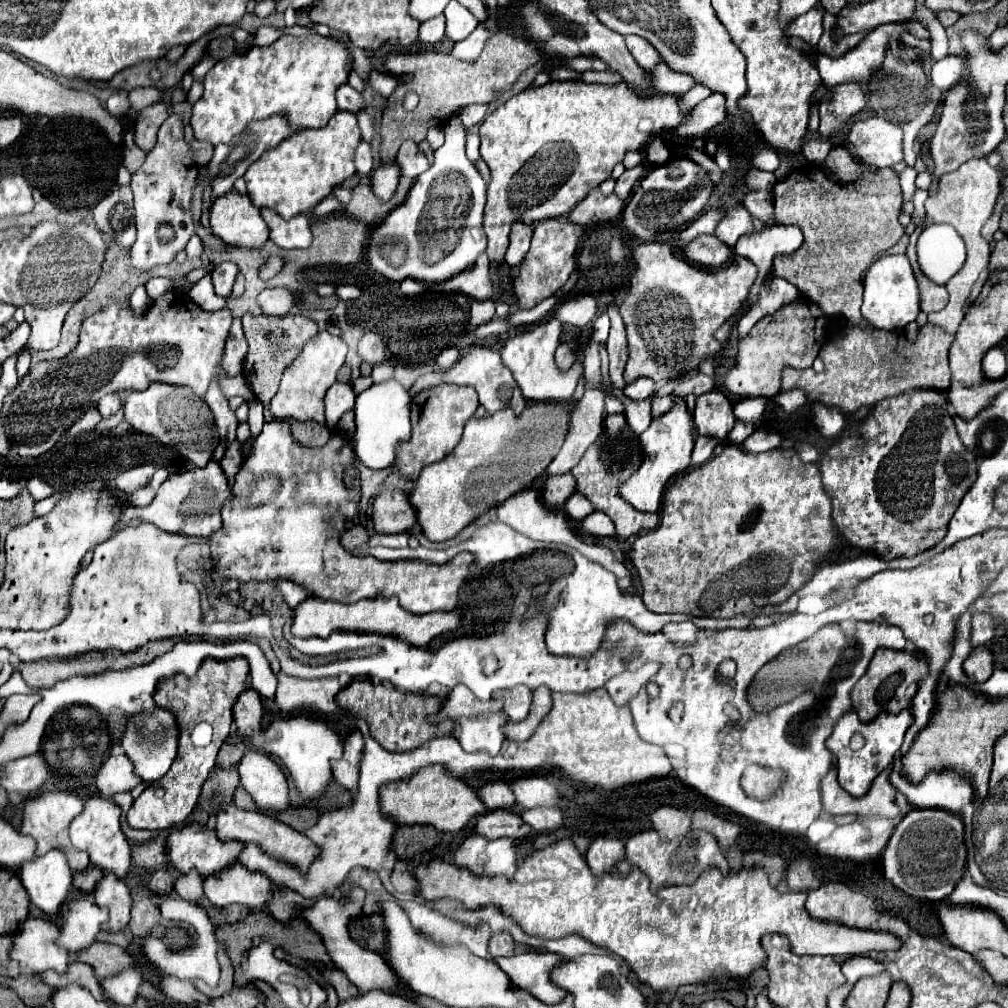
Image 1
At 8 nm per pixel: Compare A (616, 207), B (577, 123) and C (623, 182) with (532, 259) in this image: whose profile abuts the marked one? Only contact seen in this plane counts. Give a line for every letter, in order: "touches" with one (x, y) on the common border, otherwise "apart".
A: touches (574, 223)
B: touches (547, 219)
C: apart

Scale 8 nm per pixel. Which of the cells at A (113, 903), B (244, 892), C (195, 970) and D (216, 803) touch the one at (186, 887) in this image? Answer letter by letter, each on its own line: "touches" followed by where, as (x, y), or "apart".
A: apart
B: touches (203, 887)
C: touches (187, 900)
D: apart

